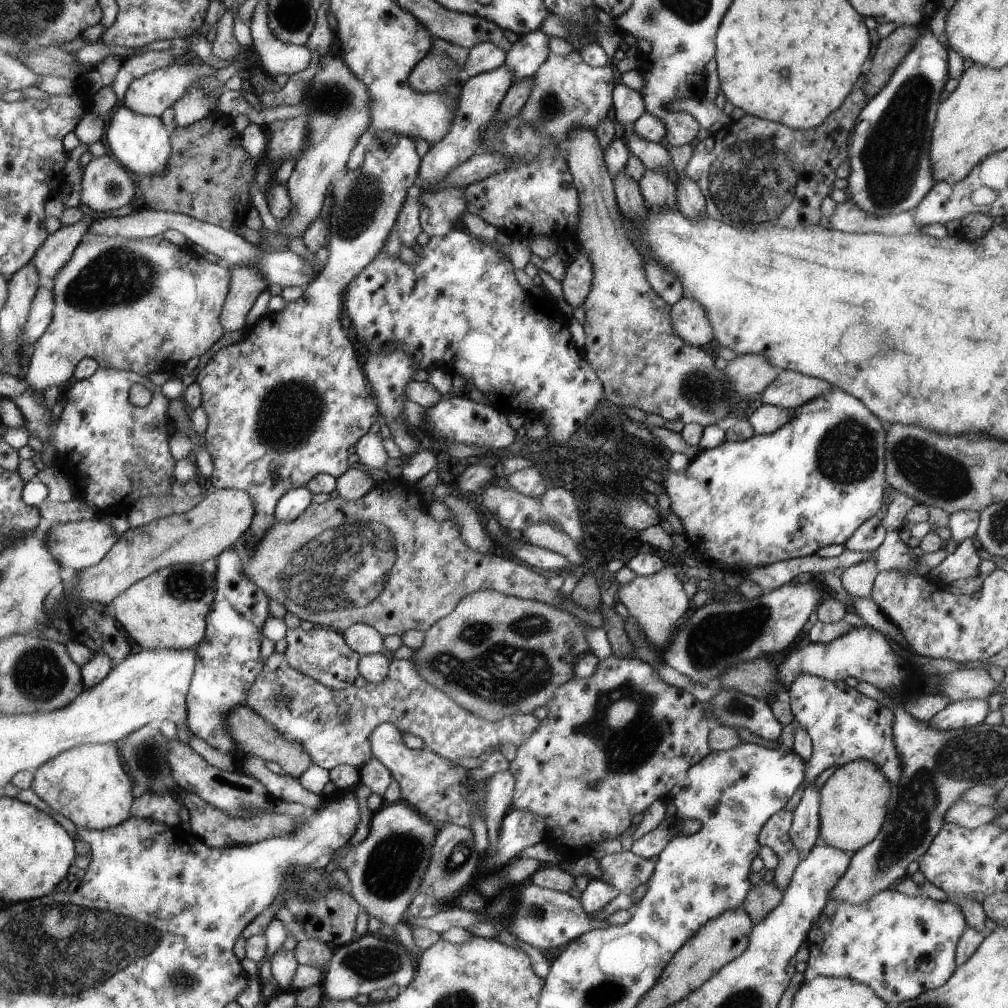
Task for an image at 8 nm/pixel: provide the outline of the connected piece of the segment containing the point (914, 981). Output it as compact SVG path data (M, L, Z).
M891 888L859 905L828 899L827 906L808 932L810 957L803 975L806 981L819 976L851 978L872 987L890 1006L902 1003L946 984L955 974L955 950L967 928L968 920L954 901L906 896Z

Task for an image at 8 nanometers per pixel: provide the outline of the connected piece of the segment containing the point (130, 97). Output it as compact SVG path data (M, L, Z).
M189 62L181 66L170 65L146 73L144 76L138 77L130 83L125 105L132 112L138 113L139 115L161 117L164 110L170 108L190 88L196 79L208 77L210 71L213 69L210 65L202 62L200 62L200 66L191 66Z

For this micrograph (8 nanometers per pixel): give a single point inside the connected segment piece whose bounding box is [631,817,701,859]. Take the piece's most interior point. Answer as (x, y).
(653, 843)

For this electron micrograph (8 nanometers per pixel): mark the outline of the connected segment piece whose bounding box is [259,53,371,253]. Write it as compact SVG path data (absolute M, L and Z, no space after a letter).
M328 53L320 56L318 70L310 86L304 87L304 104L314 103L309 118L309 148L295 162L292 175L286 183L291 195L292 208L288 218L279 221L280 232L261 230L263 242L259 246L265 253L289 250L288 240L301 237L303 232L320 217L326 200L326 190L333 177L347 168L358 138L371 122L371 93L367 85L348 68L340 57Z

